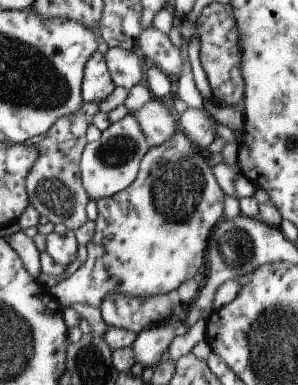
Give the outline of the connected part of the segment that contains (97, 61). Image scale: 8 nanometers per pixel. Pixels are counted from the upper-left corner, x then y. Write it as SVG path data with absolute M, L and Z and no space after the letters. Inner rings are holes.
M96 49L94 55L88 59L84 67L84 77L82 79L82 101L84 103L99 104L104 101L115 85L110 77L105 55Z

